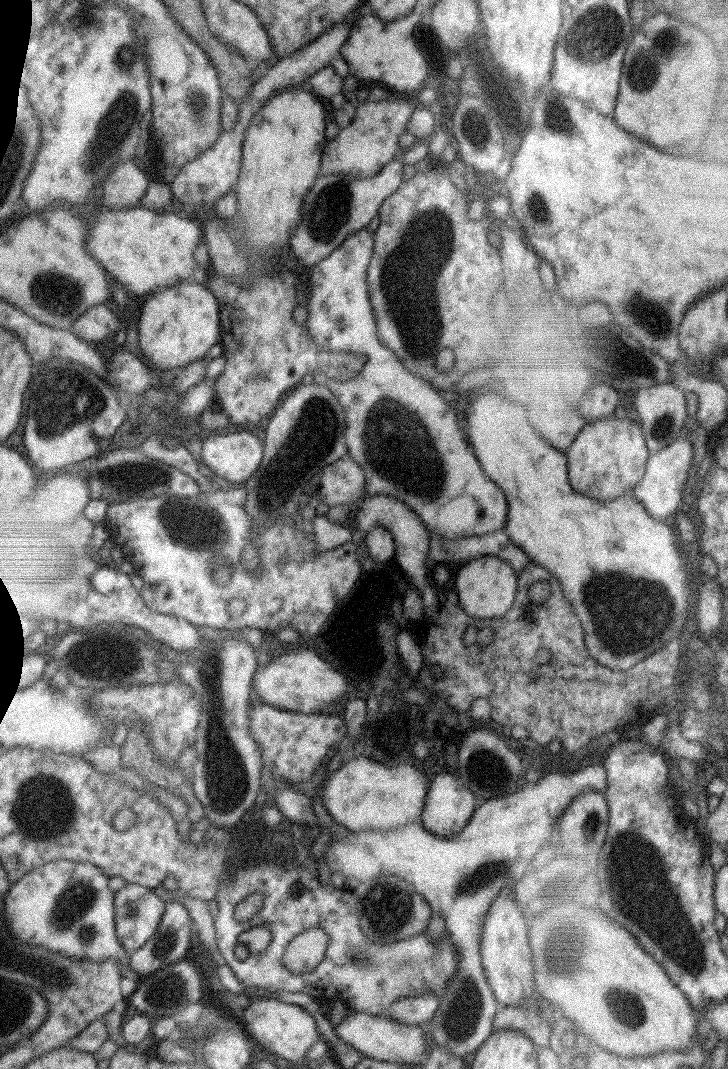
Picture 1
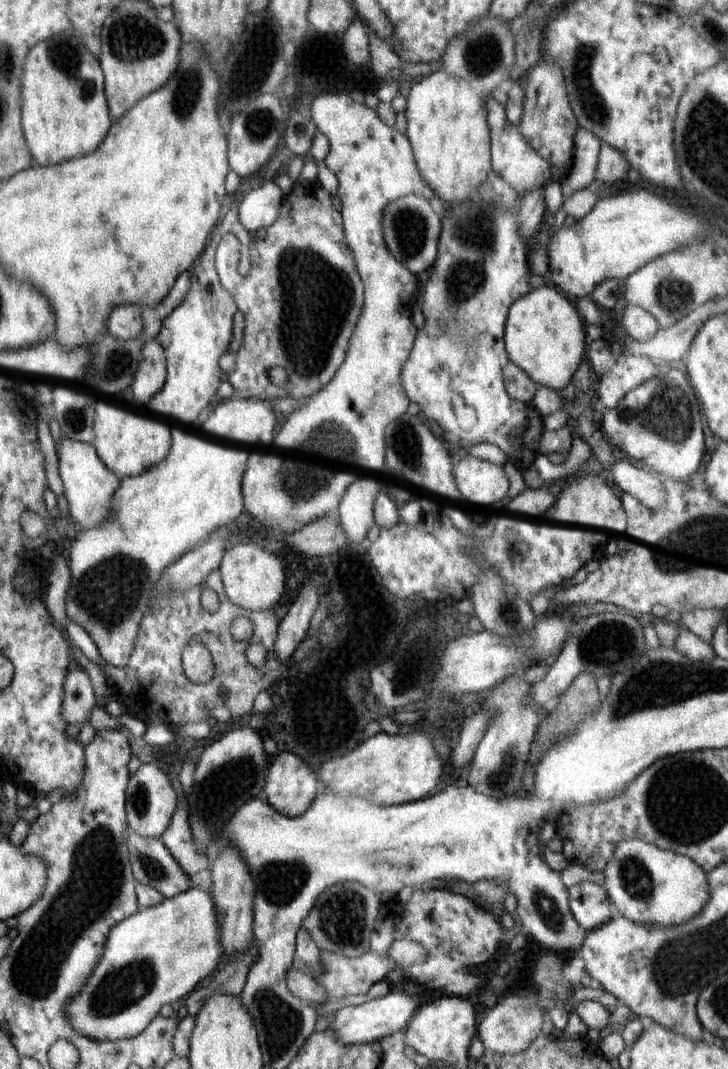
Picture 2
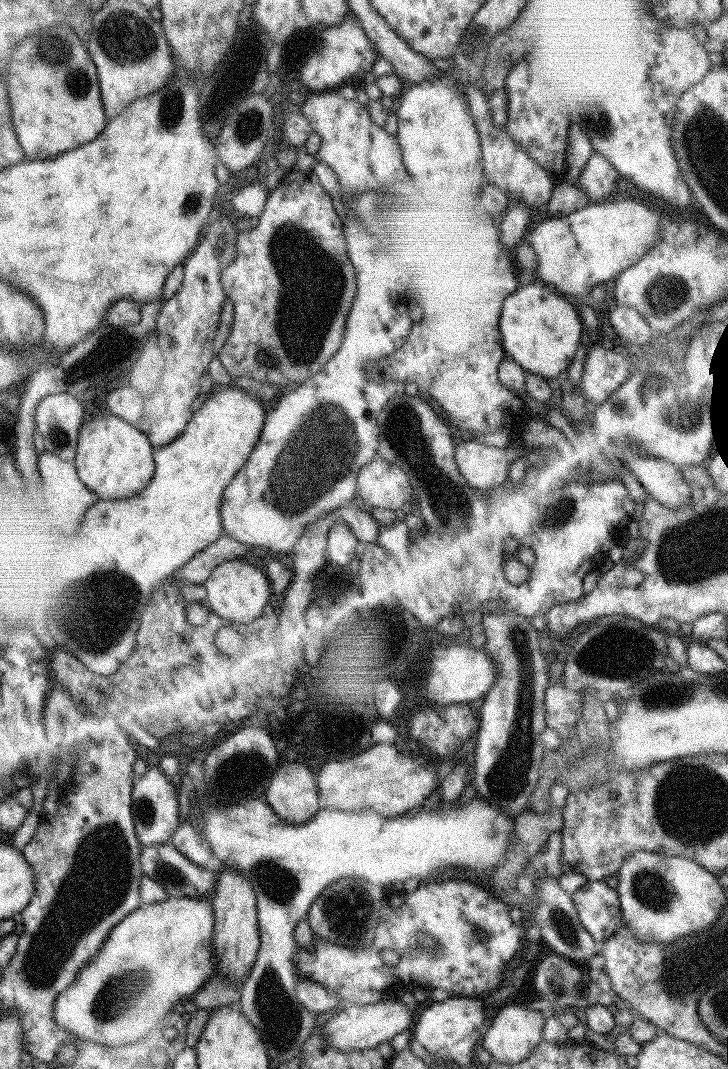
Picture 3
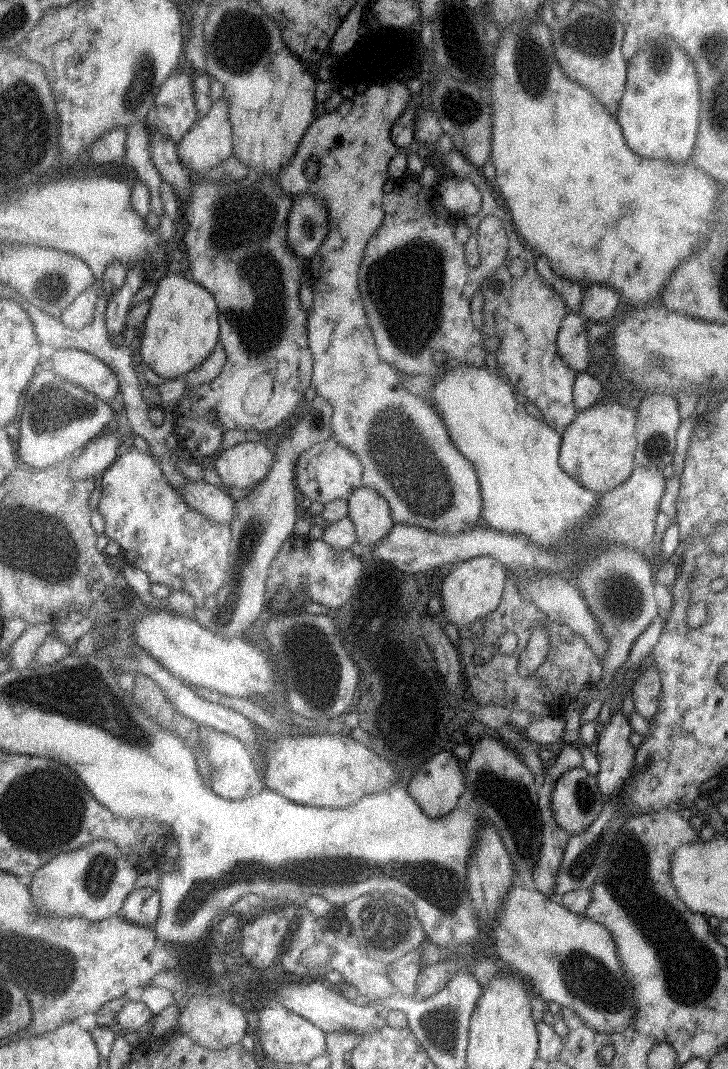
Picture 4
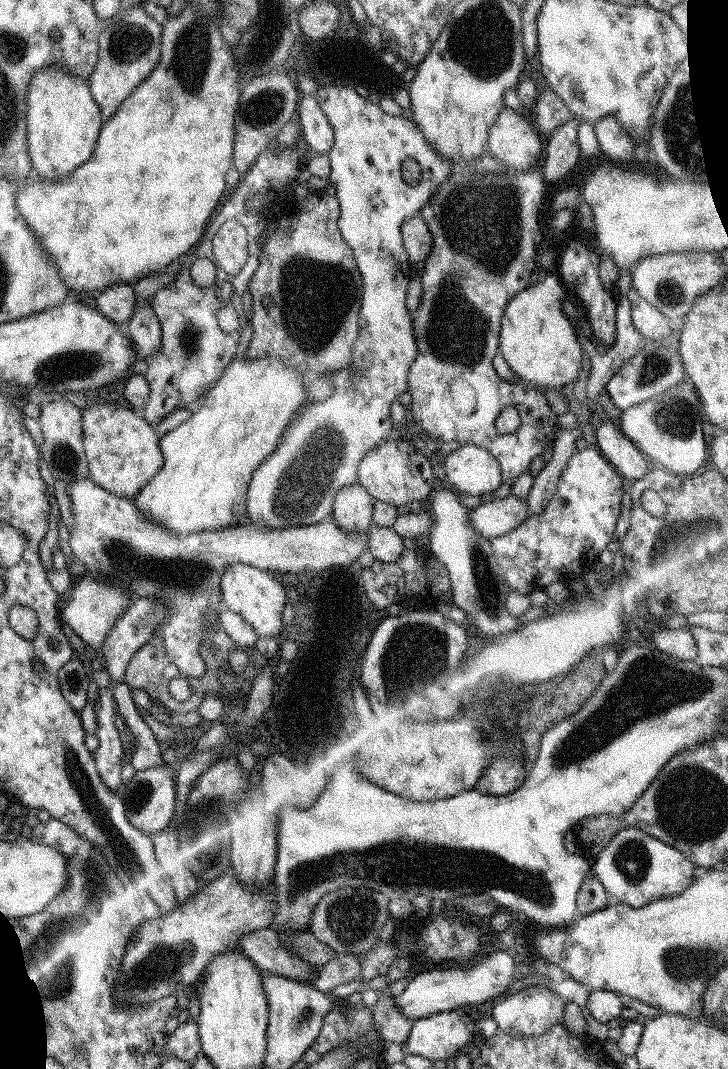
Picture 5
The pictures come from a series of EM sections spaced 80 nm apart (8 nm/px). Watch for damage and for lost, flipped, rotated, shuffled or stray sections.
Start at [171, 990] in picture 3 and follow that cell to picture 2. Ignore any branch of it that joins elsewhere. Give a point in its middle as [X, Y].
[161, 954]

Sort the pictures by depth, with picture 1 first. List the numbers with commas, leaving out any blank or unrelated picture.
1, 3, 2, 4, 5

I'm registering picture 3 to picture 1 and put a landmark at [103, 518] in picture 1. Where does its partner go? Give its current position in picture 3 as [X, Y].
[632, 514]

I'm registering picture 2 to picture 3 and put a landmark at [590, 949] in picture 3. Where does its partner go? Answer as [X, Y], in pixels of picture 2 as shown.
[584, 947]

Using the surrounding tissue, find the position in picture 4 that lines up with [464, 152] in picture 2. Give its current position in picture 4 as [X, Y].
[260, 143]

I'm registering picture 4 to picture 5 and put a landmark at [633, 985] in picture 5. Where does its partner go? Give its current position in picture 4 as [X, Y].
[102, 990]

